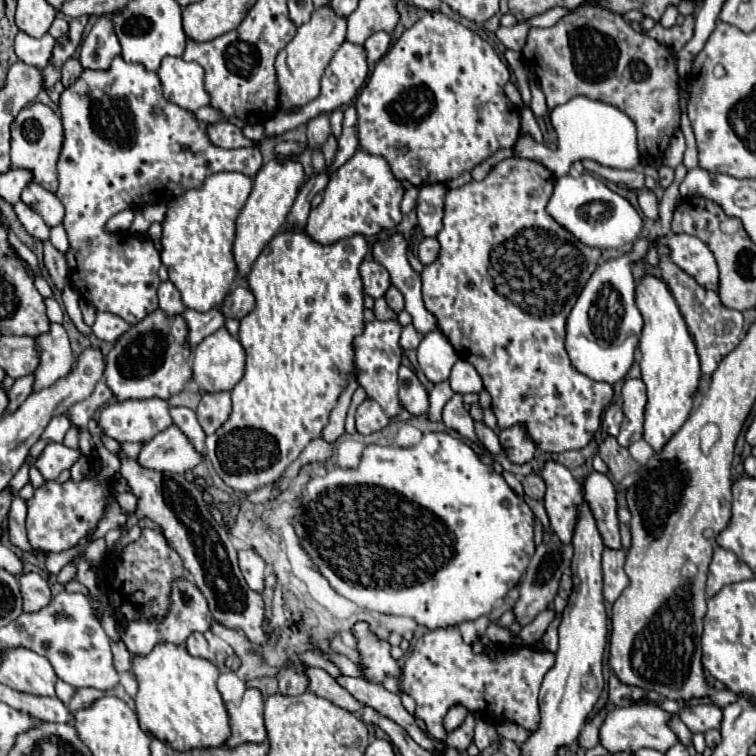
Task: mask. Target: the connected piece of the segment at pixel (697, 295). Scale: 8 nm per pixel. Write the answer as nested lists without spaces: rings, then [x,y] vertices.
[[[656,242],[656,250],[658,250],[660,276],[668,284],[672,296],[676,298],[676,302],[680,306],[680,312],[682,312],[682,316],[686,320],[688,332],[690,332],[690,336],[692,336],[692,340],[696,344],[696,352],[698,352],[698,358],[700,358],[700,372],[702,372],[700,386],[702,386],[714,374],[720,360],[724,356],[728,356],[738,346],[738,342],[742,340],[742,334],[744,334],[742,314],[738,310],[730,310],[730,308],[722,306],[722,302],[720,302],[720,298],[718,298],[718,294],[714,290],[708,290],[708,288],[700,286],[696,280],[692,280],[690,274],[686,274],[682,268],[678,268],[670,260],[668,246]]]

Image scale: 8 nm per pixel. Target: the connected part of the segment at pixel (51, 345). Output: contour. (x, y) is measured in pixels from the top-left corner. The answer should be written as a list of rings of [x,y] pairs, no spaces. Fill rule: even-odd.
[[[50,322],[50,330],[46,334],[36,336],[36,350],[40,362],[34,370],[32,392],[40,392],[42,388],[54,386],[70,372],[72,366],[72,350],[62,324]]]

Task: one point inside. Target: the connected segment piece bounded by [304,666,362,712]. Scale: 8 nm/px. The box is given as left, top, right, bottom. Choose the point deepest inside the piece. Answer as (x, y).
(322, 684)

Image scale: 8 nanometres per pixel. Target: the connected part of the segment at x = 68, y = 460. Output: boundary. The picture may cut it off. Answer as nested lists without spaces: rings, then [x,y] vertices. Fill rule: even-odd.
[[[50,442],[36,458],[34,466],[40,470],[44,480],[56,480],[62,470],[68,470],[80,456],[80,450],[72,450],[60,442]]]

